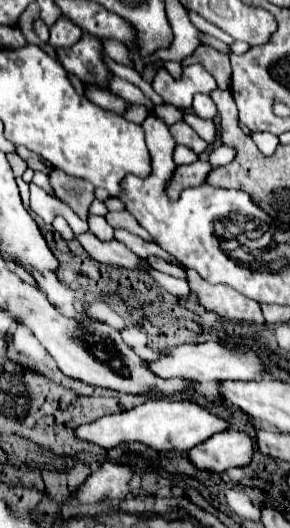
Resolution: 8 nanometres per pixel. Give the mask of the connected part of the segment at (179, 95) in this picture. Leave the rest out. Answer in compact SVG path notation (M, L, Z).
M199 63L183 67L181 79L173 79L171 73L165 67L161 67L155 73L151 87L155 93L159 93L167 103L175 105L177 109L189 109L191 99L197 91L217 89L213 75Z

